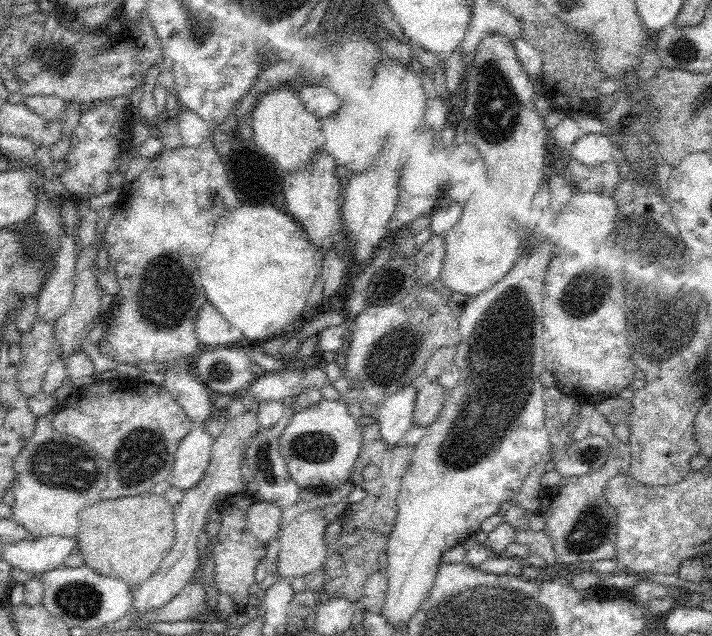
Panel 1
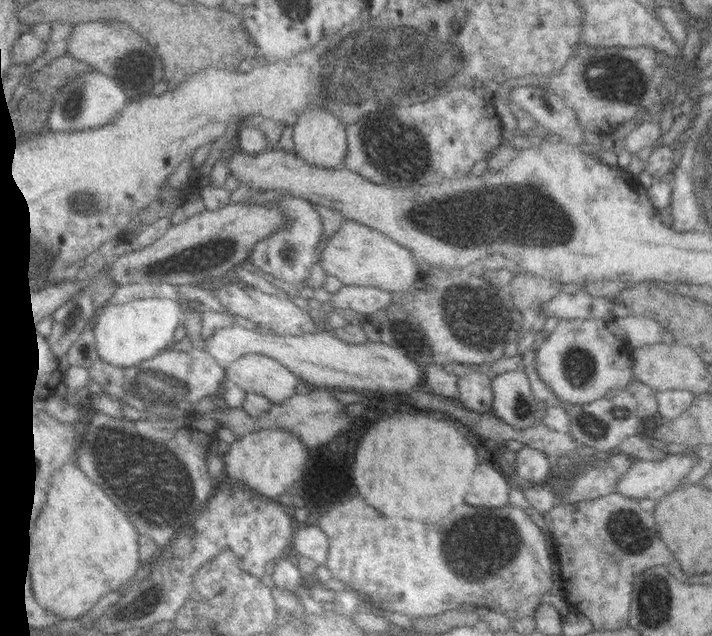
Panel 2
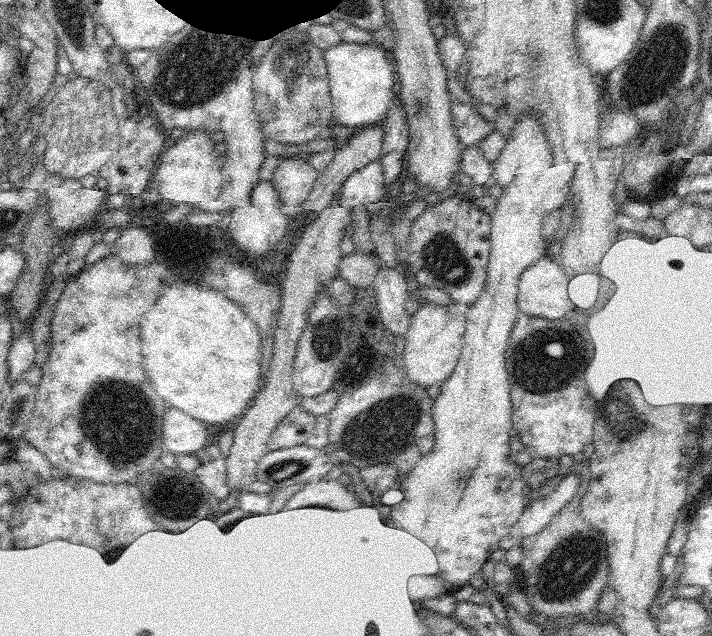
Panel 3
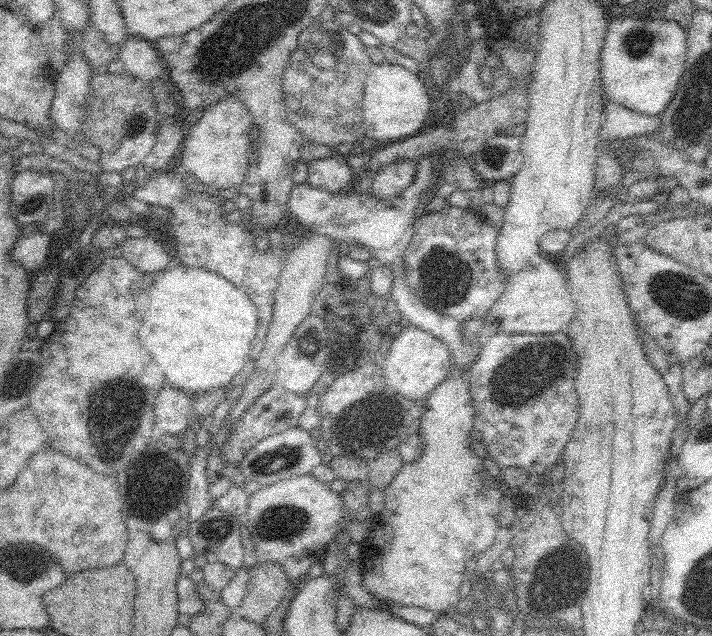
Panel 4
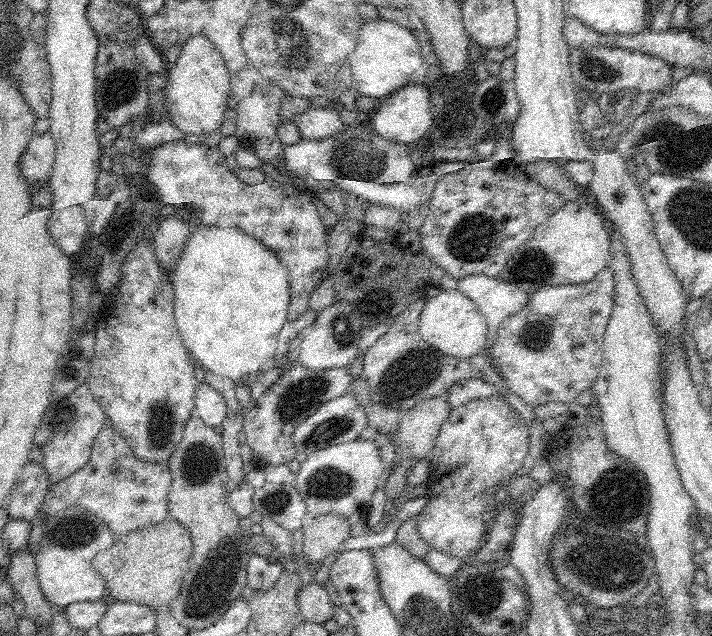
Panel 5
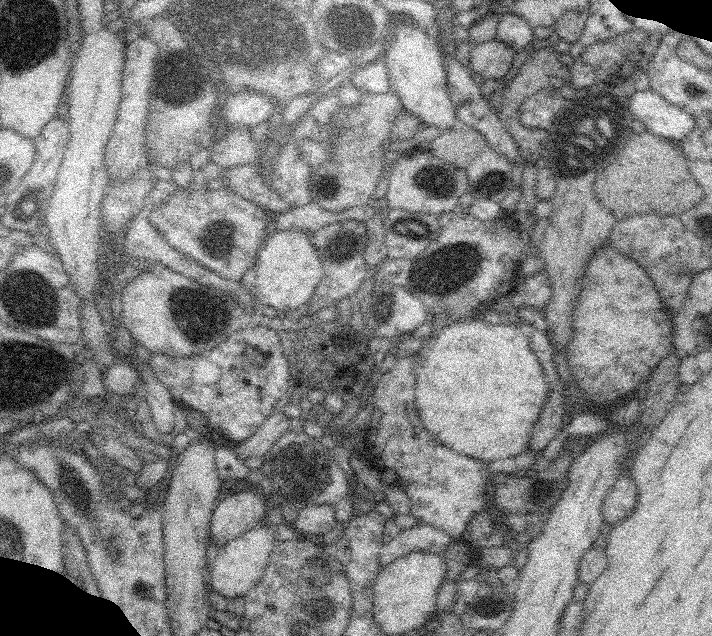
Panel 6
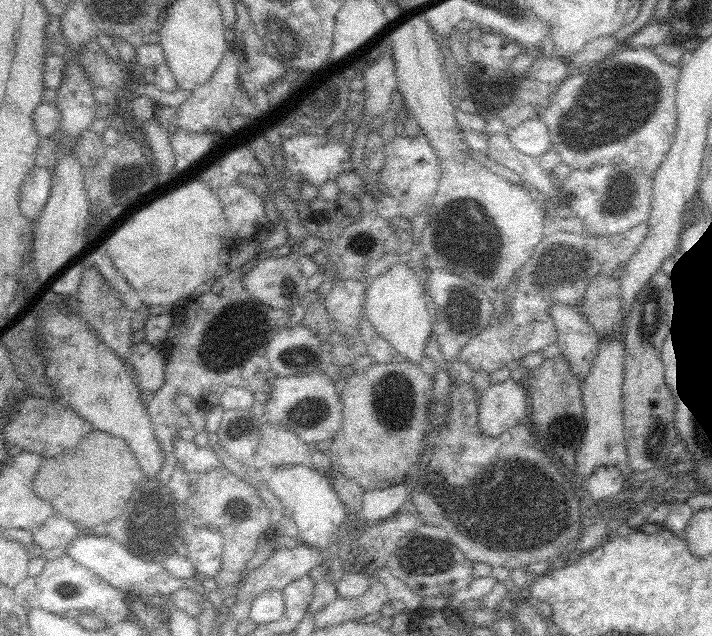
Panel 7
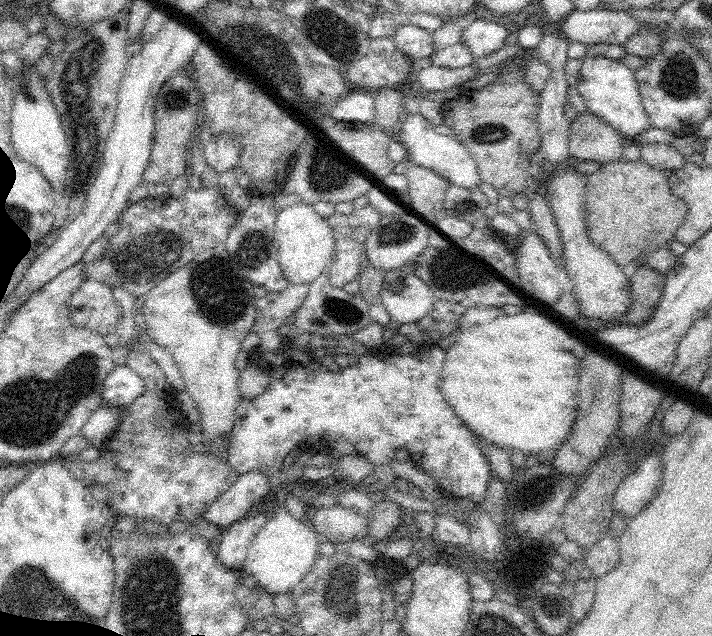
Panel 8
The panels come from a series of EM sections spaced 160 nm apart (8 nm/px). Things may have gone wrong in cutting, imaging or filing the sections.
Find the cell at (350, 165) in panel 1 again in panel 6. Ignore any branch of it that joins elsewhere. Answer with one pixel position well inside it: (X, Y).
(310, 519)

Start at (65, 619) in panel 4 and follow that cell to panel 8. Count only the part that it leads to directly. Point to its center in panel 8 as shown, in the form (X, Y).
(631, 210)

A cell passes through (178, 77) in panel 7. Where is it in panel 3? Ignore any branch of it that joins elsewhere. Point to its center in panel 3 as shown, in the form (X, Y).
(188, 173)

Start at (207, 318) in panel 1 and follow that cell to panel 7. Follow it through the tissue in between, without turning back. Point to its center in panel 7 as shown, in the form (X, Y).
(148, 365)

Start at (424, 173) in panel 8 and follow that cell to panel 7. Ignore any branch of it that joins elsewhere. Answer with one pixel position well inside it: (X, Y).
(277, 446)

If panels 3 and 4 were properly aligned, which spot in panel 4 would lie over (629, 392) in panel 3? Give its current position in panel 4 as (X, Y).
(610, 413)

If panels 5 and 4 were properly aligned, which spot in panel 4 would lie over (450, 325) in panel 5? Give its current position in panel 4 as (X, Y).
(416, 375)

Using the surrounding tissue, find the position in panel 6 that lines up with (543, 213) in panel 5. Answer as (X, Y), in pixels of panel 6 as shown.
(177, 363)

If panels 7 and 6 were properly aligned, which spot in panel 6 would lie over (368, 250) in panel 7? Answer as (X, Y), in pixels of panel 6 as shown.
(301, 316)

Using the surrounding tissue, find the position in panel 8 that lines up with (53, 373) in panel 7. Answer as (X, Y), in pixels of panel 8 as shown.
(643, 312)

